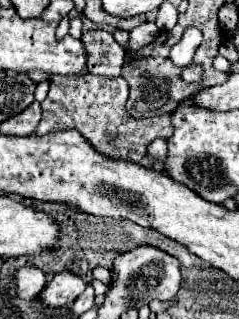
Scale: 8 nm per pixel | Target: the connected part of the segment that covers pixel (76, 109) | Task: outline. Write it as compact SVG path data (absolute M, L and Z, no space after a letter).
M94 74L52 76L48 98L42 102L42 120L36 128L38 136L56 130L78 130L102 156L114 160L142 162L146 148L154 138L172 136L172 112L152 118L134 118L126 112L128 84L122 76L106 78Z

